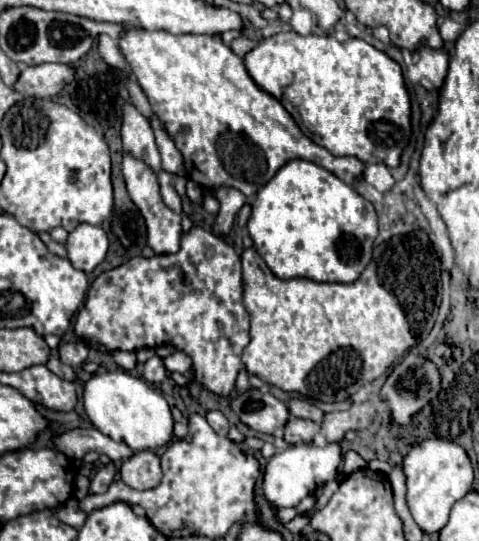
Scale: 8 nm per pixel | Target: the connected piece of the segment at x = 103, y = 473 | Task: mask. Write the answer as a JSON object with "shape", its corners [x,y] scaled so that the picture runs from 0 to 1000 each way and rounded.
{"shape":[[[230,854],[221,858],[213,869],[205,869],[205,876],[192,884],[192,909],[196,913],[217,913],[225,906],[225,898],[238,891],[242,880],[242,861]]]}

